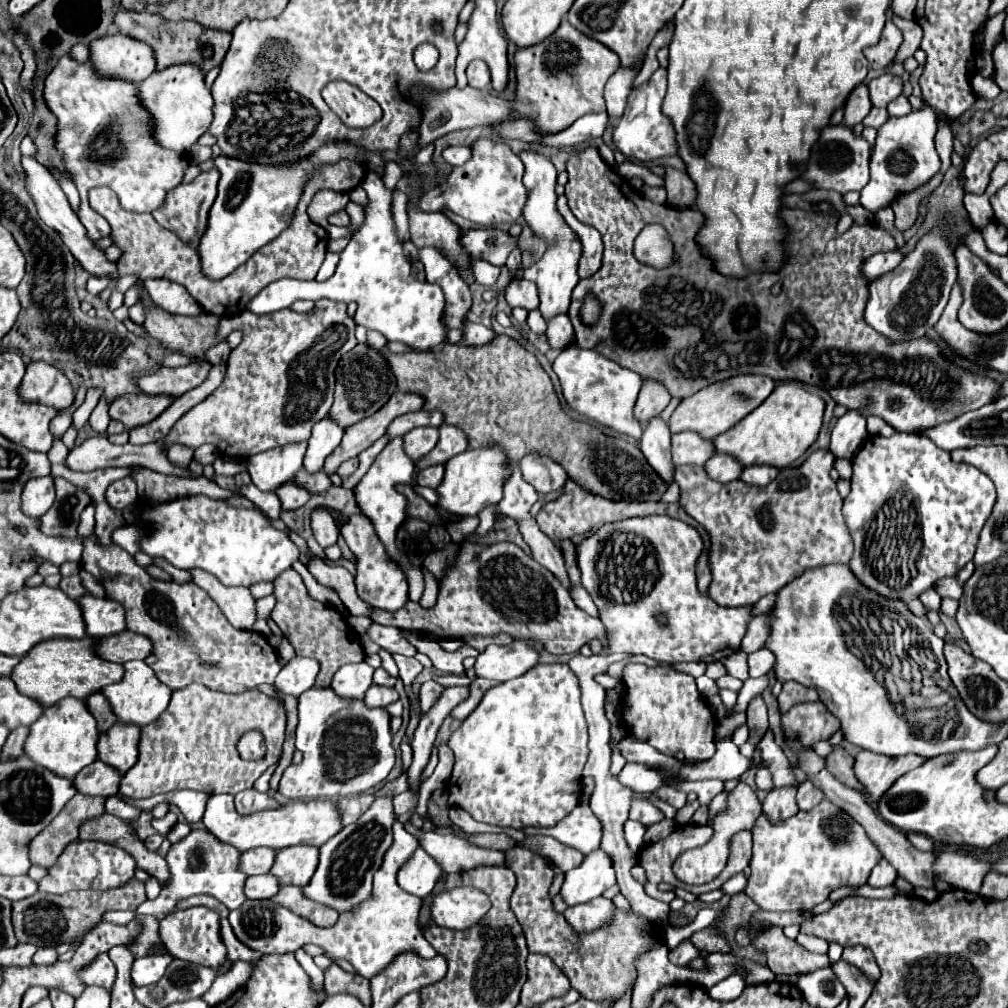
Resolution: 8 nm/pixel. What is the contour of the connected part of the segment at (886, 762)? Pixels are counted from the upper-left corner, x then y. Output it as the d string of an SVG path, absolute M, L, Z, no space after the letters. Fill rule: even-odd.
M860 751L856 757L854 771L860 783L864 785L864 789L868 791L870 799L878 801L898 777L920 767L924 761L926 757L914 753L902 757L886 757L872 751Z

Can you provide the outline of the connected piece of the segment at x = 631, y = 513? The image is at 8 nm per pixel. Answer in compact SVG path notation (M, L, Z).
M568 479L566 487L564 487L564 495L556 501L550 501L544 505L544 509L536 515L536 521L540 525L540 529L552 539L552 541L560 541L560 539L570 539L574 535L588 535L592 533L598 525L602 523L612 523L612 521L622 521L622 519L630 519L630 517L648 517L648 515L670 515L676 517L692 527L698 529L704 545L708 541L708 533L684 511L680 509L678 503L626 503L626 501L608 501L604 497L596 497L592 493L586 493L582 487L578 487L574 481Z

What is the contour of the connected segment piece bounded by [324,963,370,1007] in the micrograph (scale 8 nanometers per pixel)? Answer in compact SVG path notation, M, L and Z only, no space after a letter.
M335 963L324 972L324 993L350 993L370 1007L370 981L359 974L346 973Z

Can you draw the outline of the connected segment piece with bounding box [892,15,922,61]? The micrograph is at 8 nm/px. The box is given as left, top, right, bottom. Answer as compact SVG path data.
M892 17L892 23L898 25L898 29L902 29L903 42L898 50L898 61L904 61L906 57L914 55L914 51L920 47L922 41L922 28L917 21L906 21L900 17Z

